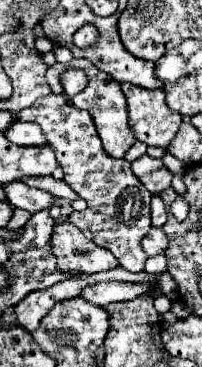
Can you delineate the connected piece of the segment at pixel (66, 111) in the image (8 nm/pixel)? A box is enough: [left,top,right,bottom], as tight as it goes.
[17,67,151,273]

